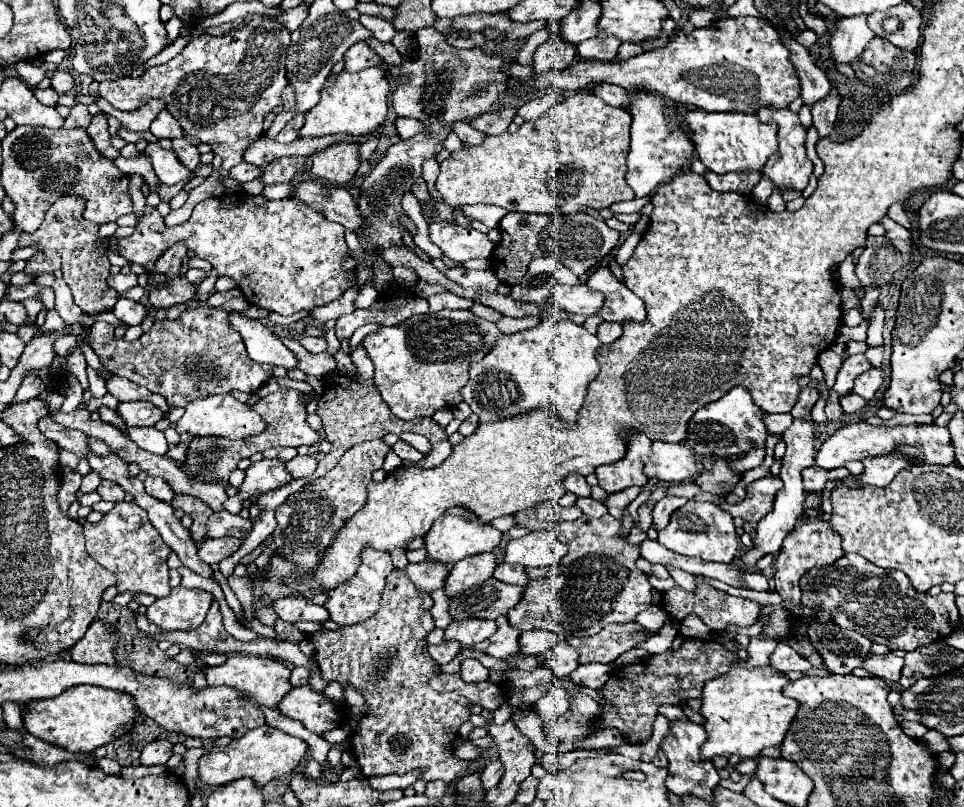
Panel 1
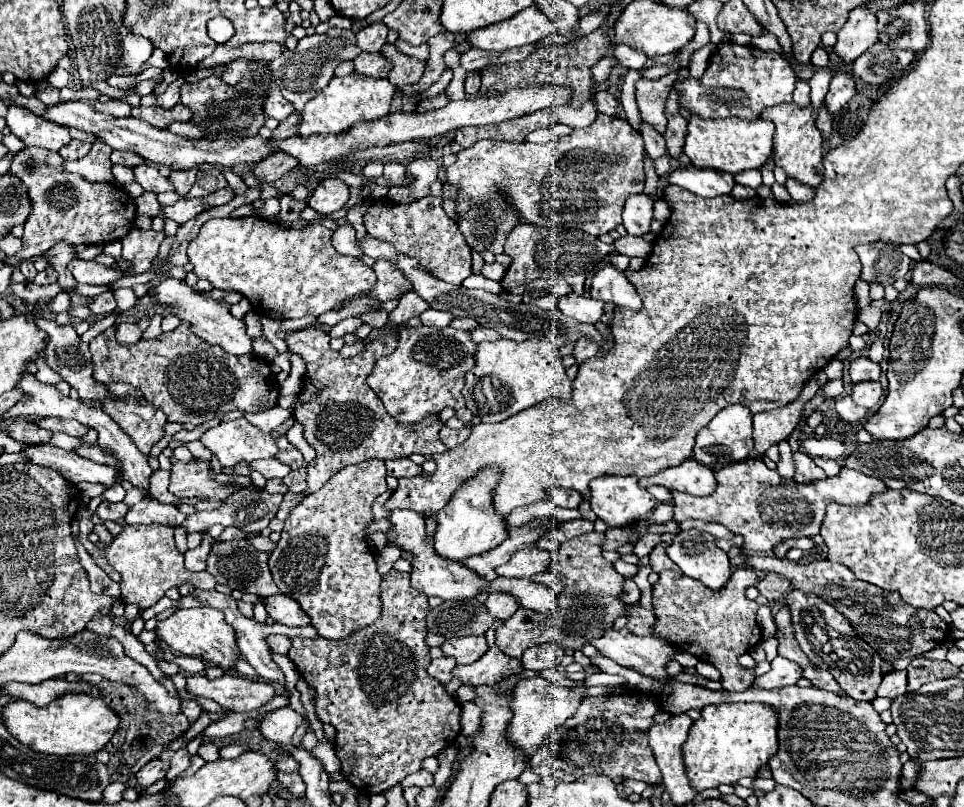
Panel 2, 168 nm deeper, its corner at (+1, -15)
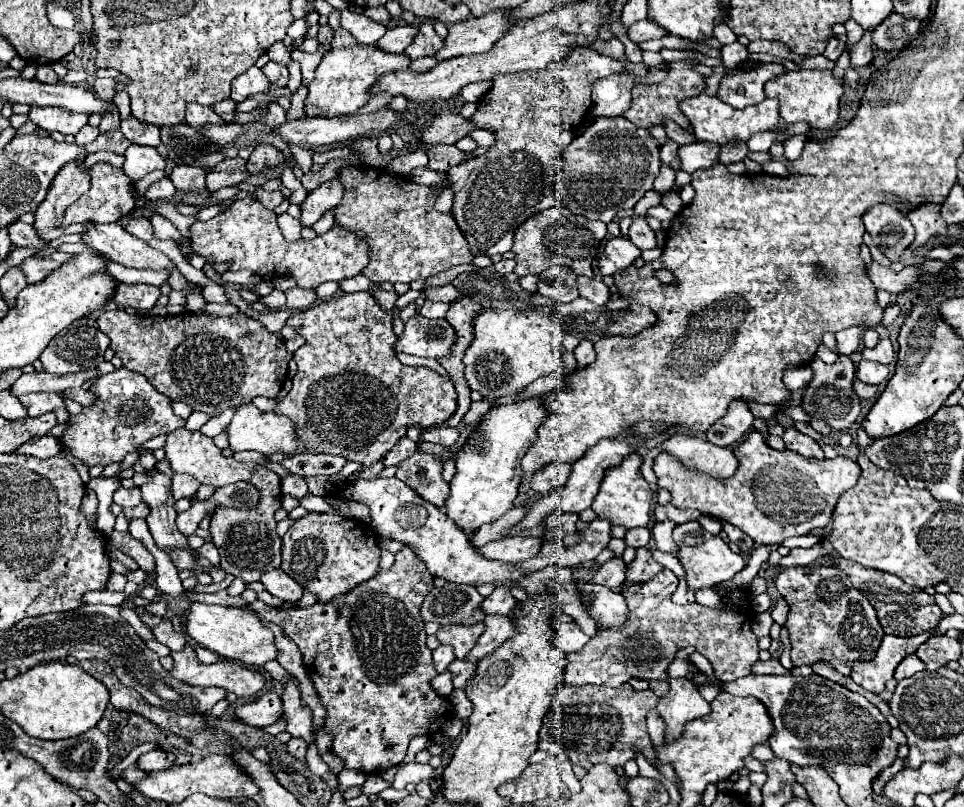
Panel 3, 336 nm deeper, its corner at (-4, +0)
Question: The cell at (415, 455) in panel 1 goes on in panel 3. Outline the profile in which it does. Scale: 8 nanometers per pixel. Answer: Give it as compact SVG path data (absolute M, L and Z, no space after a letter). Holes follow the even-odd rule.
M407 436L405 438L401 438L383 458L381 458L381 462L385 464L385 466L397 466L399 462L403 462L403 460L407 460L411 454L415 454L417 452L417 444L415 442L411 442Z

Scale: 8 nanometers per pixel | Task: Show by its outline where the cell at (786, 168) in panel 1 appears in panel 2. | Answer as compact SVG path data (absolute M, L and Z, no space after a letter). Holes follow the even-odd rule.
M794 101L786 105L776 105L776 107L766 107L760 115L762 119L770 119L776 125L774 133L774 163L786 171L788 177L794 177L810 187L818 187L824 175L824 165L822 165L822 131L816 127L814 111L810 105L800 107Z

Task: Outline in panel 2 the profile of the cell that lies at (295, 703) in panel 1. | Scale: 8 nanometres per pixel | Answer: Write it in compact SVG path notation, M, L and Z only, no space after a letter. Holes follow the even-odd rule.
M280 707L262 717L260 733L268 741L296 747L306 735L306 721L292 707Z

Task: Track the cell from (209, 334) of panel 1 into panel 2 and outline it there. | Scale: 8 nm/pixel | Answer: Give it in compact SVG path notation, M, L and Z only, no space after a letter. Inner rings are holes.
M180 325L172 333L162 333L156 339L140 339L138 343L126 347L116 341L116 327L108 327L104 333L94 337L90 341L90 351L94 359L94 379L98 383L114 383L114 381L126 381L138 391L142 391L144 399L152 403L154 407L162 409L168 417L168 421L178 423L192 423L202 425L206 421L212 421L214 415L222 415L228 411L244 411L244 413L260 413L266 409L276 407L280 389L276 383L276 377L270 371L270 363L258 355L230 355L222 351L222 347L208 345L200 337L196 337L188 325Z

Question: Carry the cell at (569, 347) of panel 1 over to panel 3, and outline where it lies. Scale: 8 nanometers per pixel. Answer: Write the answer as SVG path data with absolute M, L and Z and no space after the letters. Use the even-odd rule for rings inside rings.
M543 308L525 312L485 310L475 318L473 328L475 340L463 358L465 380L469 388L477 390L485 400L517 394L539 376L547 376L563 368L564 331L557 328L551 314Z

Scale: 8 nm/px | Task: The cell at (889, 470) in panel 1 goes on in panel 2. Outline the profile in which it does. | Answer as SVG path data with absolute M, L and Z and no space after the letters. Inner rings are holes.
M750 457L722 467L716 473L716 481L716 491L706 497L672 491L674 521L680 523L684 519L701 519L720 523L730 533L744 539L744 551L766 555L770 555L774 547L786 539L818 535L828 503L864 505L876 491L886 491L878 479L862 475L860 471L848 467L842 467L836 477L826 477L810 483L782 479L778 471L768 469L760 457Z

